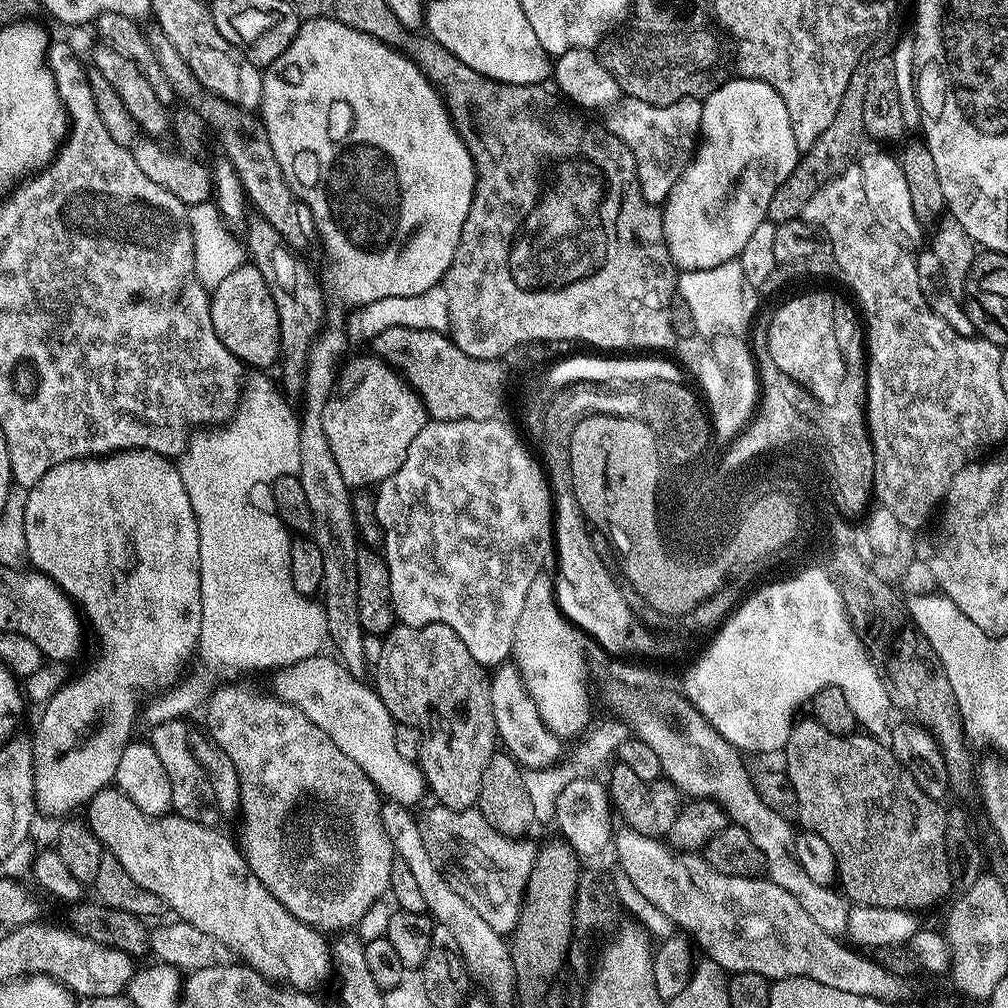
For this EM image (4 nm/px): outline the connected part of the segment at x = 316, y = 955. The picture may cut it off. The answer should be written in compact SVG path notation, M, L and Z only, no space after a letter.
M115 786L103 788L97 796L93 796L86 805L86 811L88 811L88 818L86 817L87 826L92 829L93 834L110 853L111 859L115 860L122 871L128 875L128 879L133 885L137 884L142 891L149 892L152 896L157 896L164 904L169 904L169 906L177 912L175 915L179 917L179 919L185 920L190 926L198 926L198 930L210 934L218 942L222 942L228 947L228 951L233 957L239 958L243 963L247 964L249 968L254 969L259 976L265 976L266 979L272 981L273 984L287 986L298 992L311 993L313 991L312 987L316 984L316 980L326 979L331 972L333 975L334 961L332 959L332 949L329 941L324 941L325 933L311 928L310 925L304 924L298 918L294 918L290 915L289 912L258 883L256 877L249 874L248 863L244 860L239 847L237 847L233 841L231 844L222 833L215 832L217 830L215 827L207 824L199 824L198 822L190 822L186 818L175 814L165 814L163 816L147 816L146 814L142 814L142 810L138 810L128 798L121 794L119 788Z

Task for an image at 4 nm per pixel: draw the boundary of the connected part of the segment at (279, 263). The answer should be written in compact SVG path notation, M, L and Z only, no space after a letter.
M256 214L253 217L252 221L250 221L251 219L247 221L247 224L249 224L246 250L250 255L251 263L255 264L257 270L266 278L266 282L270 286L270 294L274 298L274 306L278 310L280 354L282 365L284 364L284 384L290 391L299 393L304 383L304 362L308 359L308 352L312 349L312 341L316 339L318 329L321 327L320 318L324 314L324 294L320 290L320 286L311 270L288 249L291 247L286 243L284 237L280 236L278 230L274 230L274 226L264 220L263 216Z

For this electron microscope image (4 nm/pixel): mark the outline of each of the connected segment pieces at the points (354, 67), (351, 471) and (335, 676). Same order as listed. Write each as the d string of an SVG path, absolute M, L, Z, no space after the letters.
M321 16L305 19L301 23L290 46L286 46L286 50L273 64L263 69L262 77L264 80L258 115L264 123L263 139L273 151L293 196L303 207L305 204L312 215L312 224L324 243L324 252L328 255L329 262L332 263L332 276L336 279L336 288L340 291L341 298L348 304L363 306L378 302L378 298L402 298L433 291L443 281L454 258L476 189L476 171L473 170L472 159L462 138L456 133L452 118L435 86L403 52L391 48L389 44L383 44L370 34L362 34L337 20L327 20Z
M367 355L354 357L339 369L332 397L322 414L326 442L330 442L334 462L338 462L338 470L352 490L375 485L396 473L410 450L410 442L418 438L418 430L430 419L403 375L389 361Z
M317 654L298 663L282 666L275 671L276 676L271 691L281 704L289 704L302 714L306 714L306 718L310 718L310 722L314 722L318 730L327 734L330 742L334 742L334 746L338 746L338 750L342 750L342 754L346 754L350 762L354 762L368 775L381 797L394 803L413 806L412 804L418 803L423 796L426 796L424 773L421 772L417 761L407 760L402 758L402 754L398 754L398 746L394 742L397 723L393 720L390 710L386 710L375 687L366 688L362 684L364 682L349 674L340 661L330 658L324 657L324 654Z

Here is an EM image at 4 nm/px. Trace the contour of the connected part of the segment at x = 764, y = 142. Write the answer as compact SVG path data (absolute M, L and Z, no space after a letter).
M735 79L725 84L724 81L717 83L714 91L703 97L704 109L695 153L662 205L668 253L677 269L685 272L706 270L736 260L750 234L754 234L754 229L768 219L774 190L788 181L788 175L798 163L792 123L788 121L788 111L784 109L782 98L766 82Z

